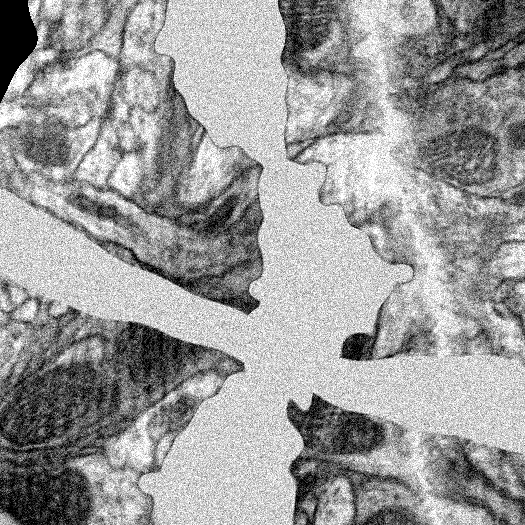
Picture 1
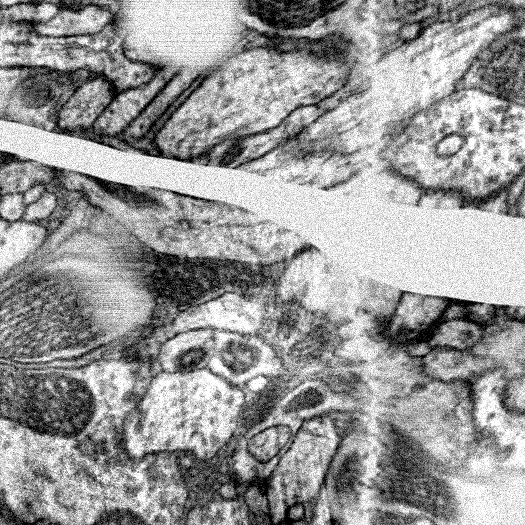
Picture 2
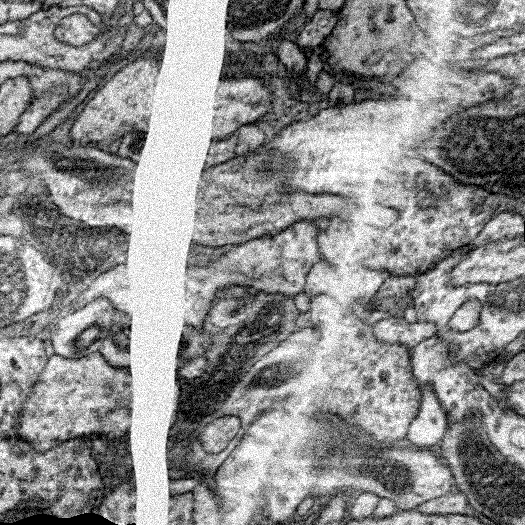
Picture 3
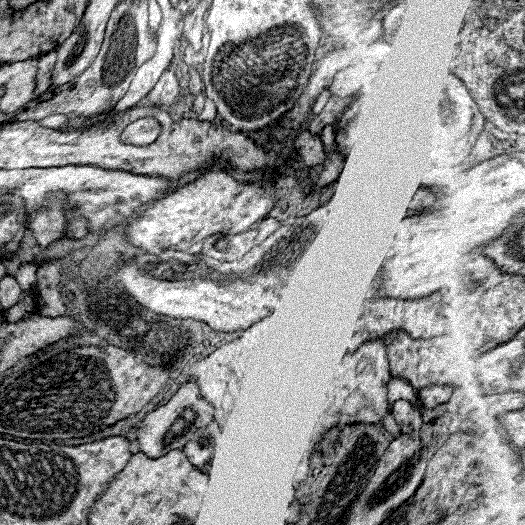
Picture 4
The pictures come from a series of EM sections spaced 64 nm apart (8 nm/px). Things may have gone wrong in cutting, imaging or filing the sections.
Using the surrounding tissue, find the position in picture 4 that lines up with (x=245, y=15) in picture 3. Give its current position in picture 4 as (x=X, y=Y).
(x=254, y=99)

